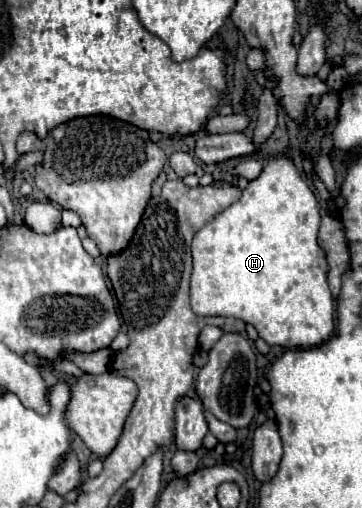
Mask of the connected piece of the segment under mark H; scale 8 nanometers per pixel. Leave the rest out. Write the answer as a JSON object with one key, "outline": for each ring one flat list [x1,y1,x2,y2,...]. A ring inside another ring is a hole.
{"outline":[[288,157,272,159,268,163,268,167,264,167,260,177,248,183,248,187,244,189,238,203,232,203,230,207,226,207,218,215,214,215,214,219,210,219,194,235,194,241,192,241,194,269,192,269,192,279,190,279,190,307,192,307,192,311,196,315,222,315,222,317,242,319,242,321,254,325,258,335,268,345,278,345,278,347,284,347,284,349,322,345,324,341,328,341,332,337,332,333,336,329,336,319,334,319,336,307,334,307,334,299,332,299,332,293,330,293,330,287,328,287,328,269,330,267,328,267,328,261,326,261,326,251,318,243,318,231,320,231,320,209,318,209,318,201,314,197,314,191,308,187,308,183,302,179,302,175,298,173,298,169,294,167,294,163]]}

